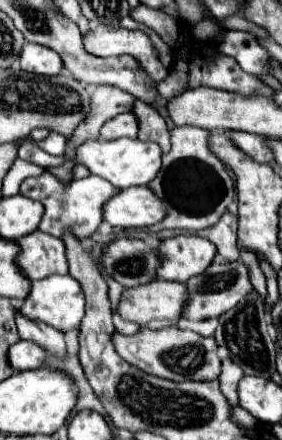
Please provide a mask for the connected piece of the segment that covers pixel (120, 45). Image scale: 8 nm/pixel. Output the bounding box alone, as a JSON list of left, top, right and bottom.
[83,26,167,82]

